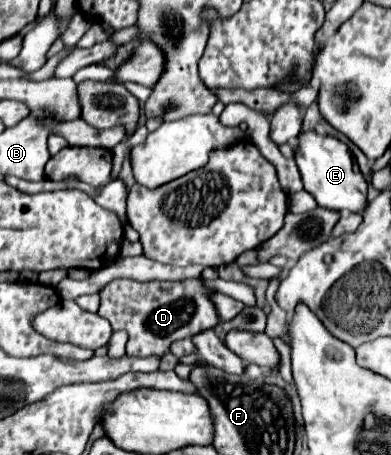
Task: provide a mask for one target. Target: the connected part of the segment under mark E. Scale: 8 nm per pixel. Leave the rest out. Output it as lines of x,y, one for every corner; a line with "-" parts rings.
305,132
299,136
295,162
299,166
305,190
317,200
321,208
335,212
347,210
357,214
363,214
367,210
367,182
357,166
357,160
341,140
333,136
321,136
317,132

